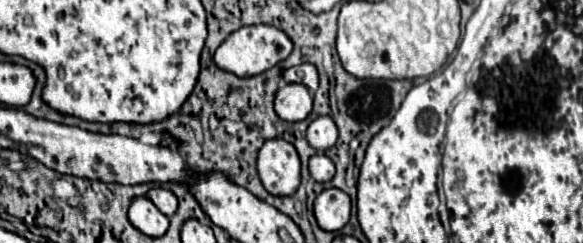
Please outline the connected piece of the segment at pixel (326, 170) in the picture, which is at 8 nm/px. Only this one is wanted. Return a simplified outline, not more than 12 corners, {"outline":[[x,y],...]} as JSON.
{"outline":[[318,152],[310,158],[310,174],[316,182],[334,178],[334,164]]}

